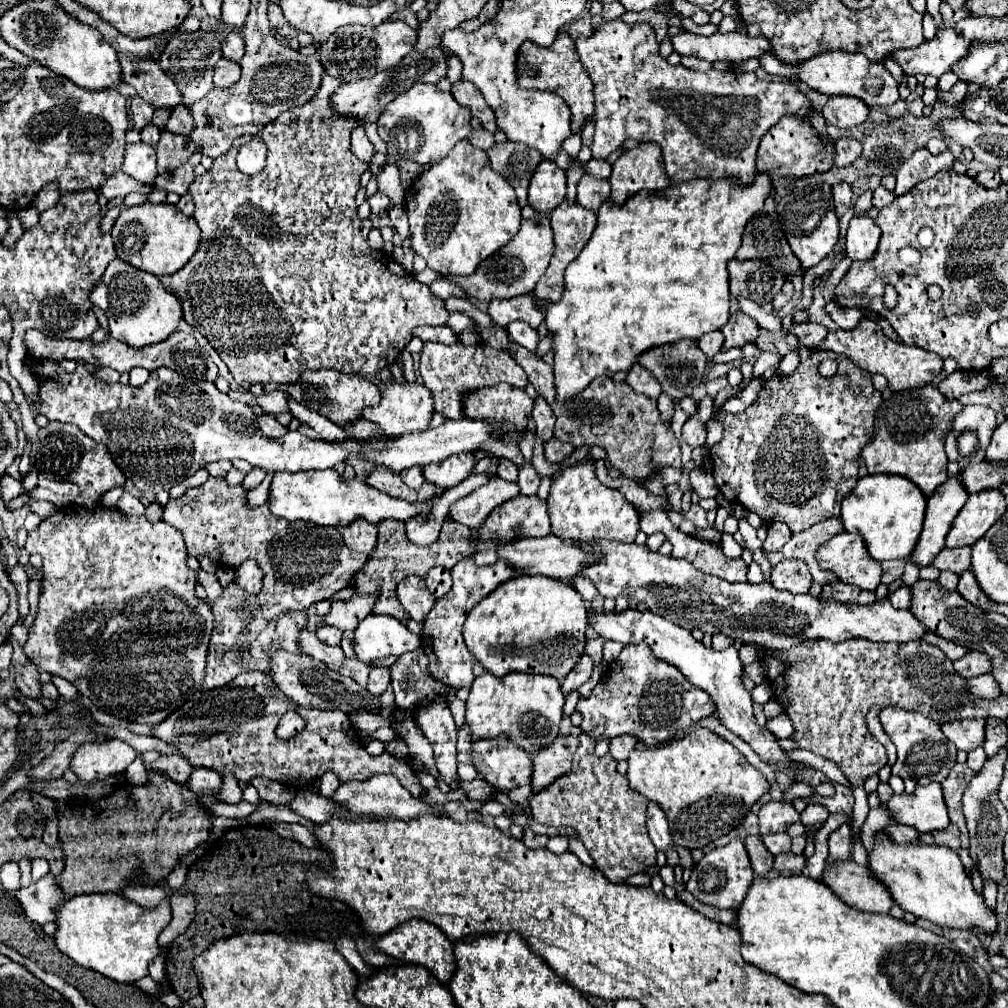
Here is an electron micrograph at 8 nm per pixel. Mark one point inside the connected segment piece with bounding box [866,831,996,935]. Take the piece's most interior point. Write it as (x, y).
(928, 881)

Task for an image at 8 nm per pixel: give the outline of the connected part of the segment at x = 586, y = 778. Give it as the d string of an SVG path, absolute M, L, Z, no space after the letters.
M596 755L582 757L582 769L566 773L540 795L532 795L530 807L534 819L542 825L574 827L594 859L594 867L612 883L624 883L630 875L656 865L656 847L646 829L648 799L628 787L626 775L616 773L616 763L612 763L610 755L602 759Z

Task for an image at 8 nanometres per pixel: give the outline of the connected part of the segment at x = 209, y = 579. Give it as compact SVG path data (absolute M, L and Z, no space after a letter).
M198 569L198 573L196 573L196 581L198 581L198 583L202 583L202 587L204 587L204 591L206 591L206 595L208 595L208 601L210 601L210 603L212 603L214 599L218 599L218 597L220 597L222 587L220 587L220 583L218 583L218 577L216 577L216 575L206 573L204 569Z

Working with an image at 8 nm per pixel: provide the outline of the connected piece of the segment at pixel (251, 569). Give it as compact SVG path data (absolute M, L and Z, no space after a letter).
M246 559L238 569L236 569L236 585L246 589L248 593L260 593L262 589L262 569L254 559Z

